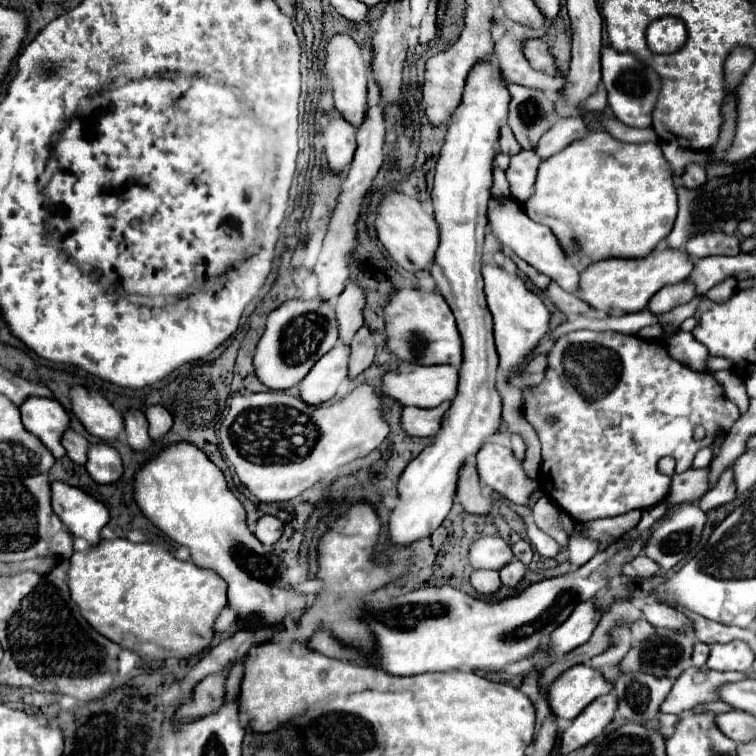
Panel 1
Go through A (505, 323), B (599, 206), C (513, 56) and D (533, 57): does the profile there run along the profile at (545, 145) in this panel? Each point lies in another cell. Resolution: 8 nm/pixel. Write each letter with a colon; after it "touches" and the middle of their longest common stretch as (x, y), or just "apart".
A: apart
B: touches (566, 146)
C: apart
D: apart

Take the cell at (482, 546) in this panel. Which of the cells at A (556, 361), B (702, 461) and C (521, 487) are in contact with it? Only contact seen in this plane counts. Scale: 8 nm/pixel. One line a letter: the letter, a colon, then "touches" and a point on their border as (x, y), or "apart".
A: apart
B: apart
C: apart

